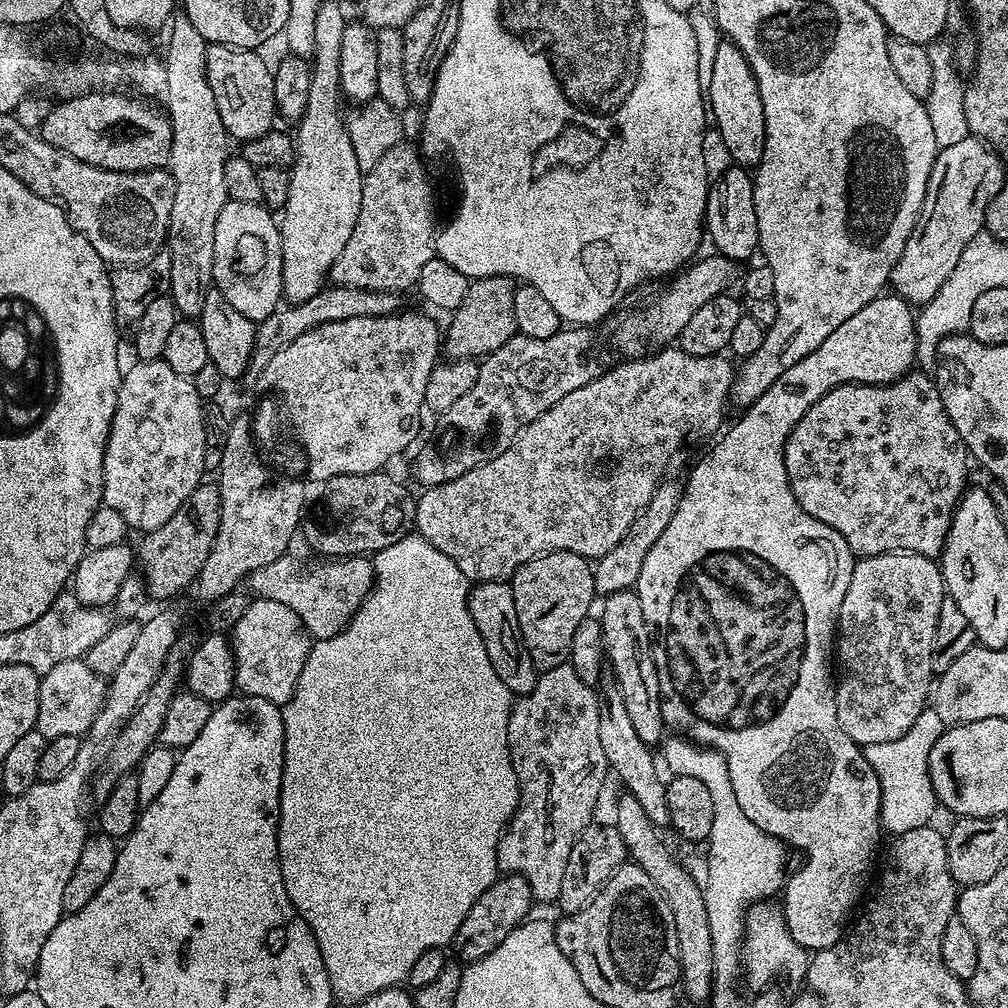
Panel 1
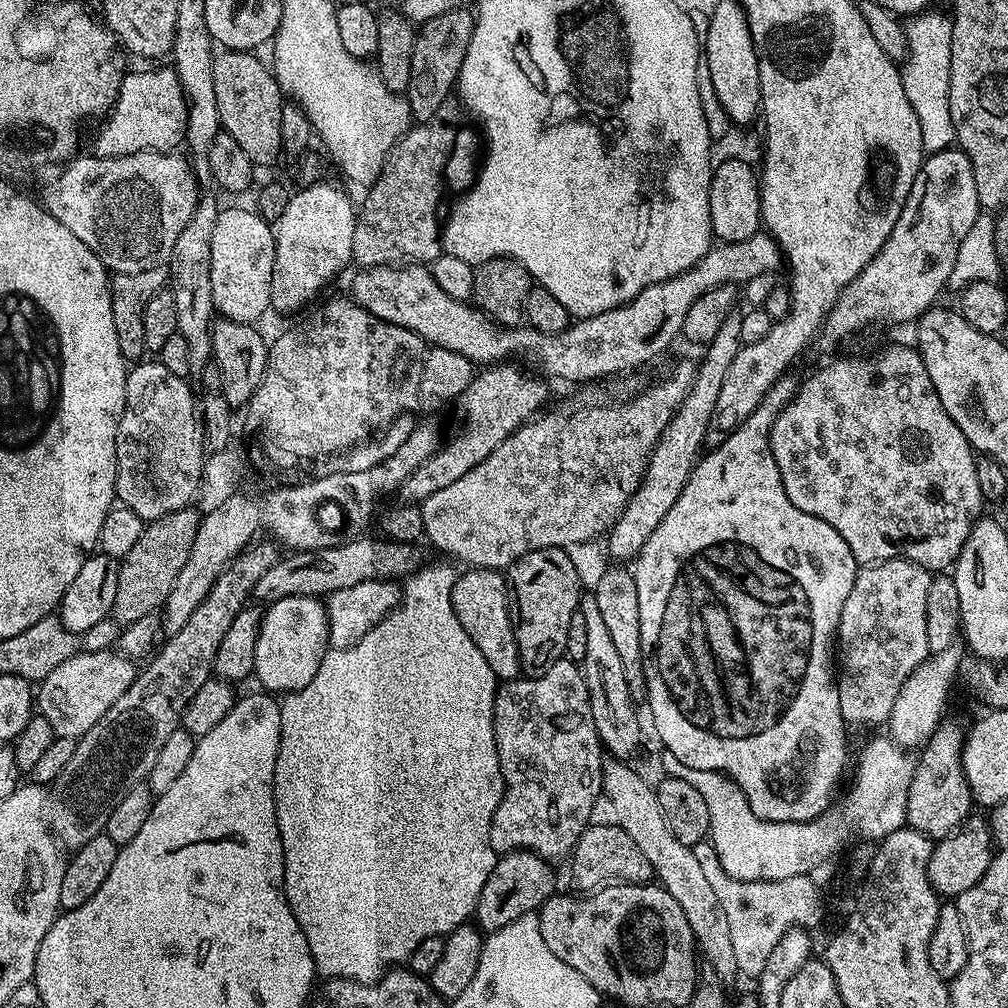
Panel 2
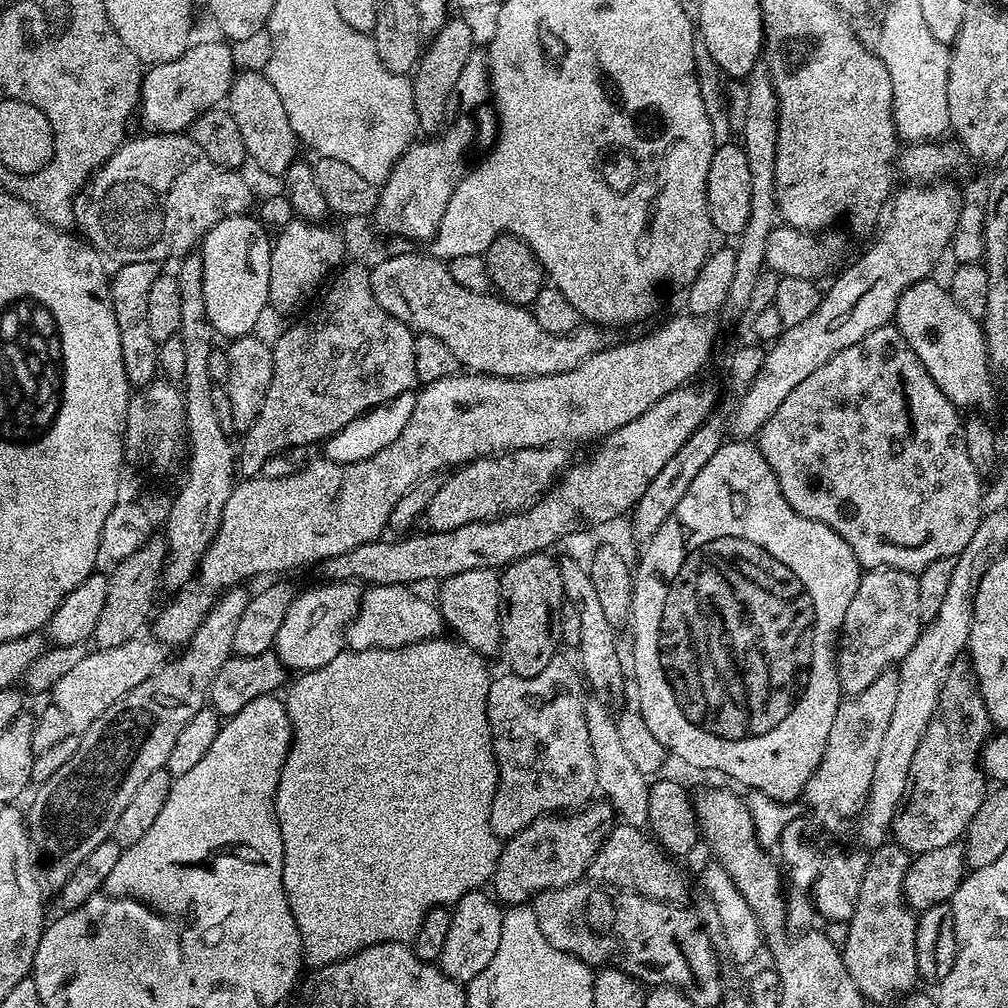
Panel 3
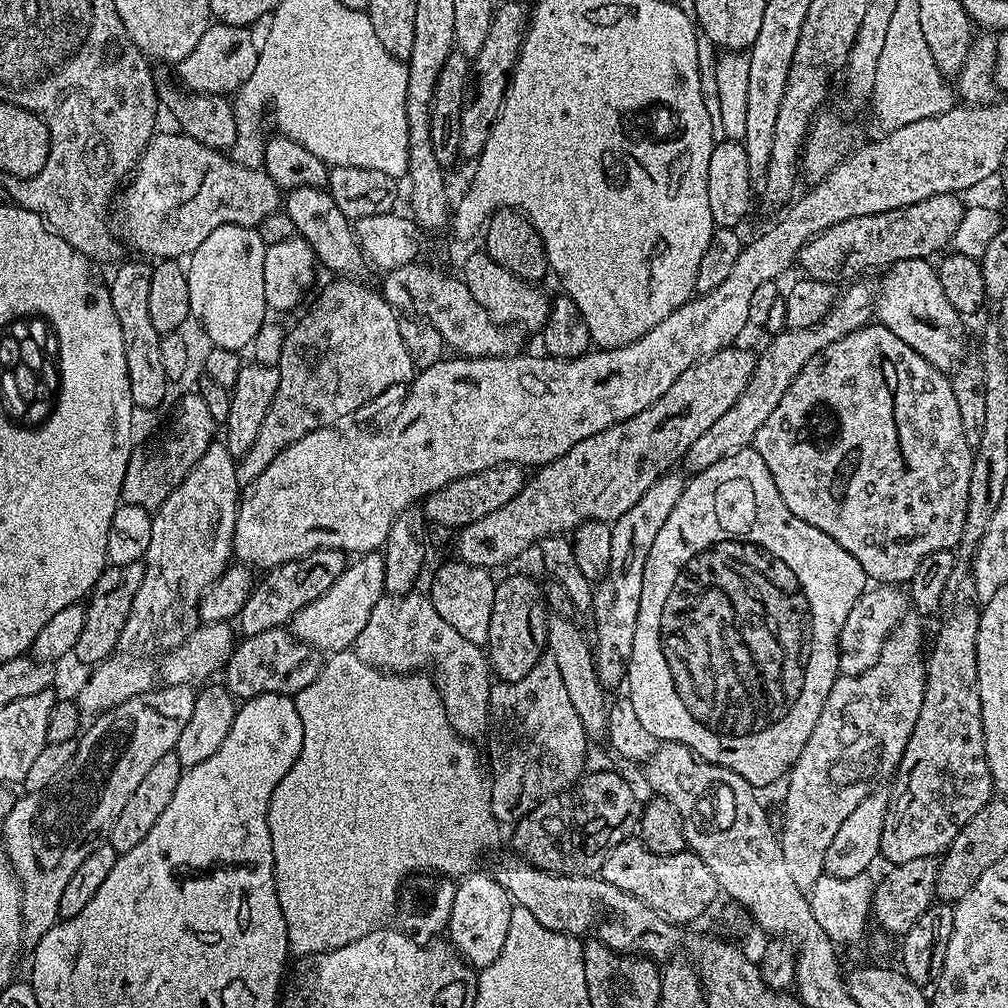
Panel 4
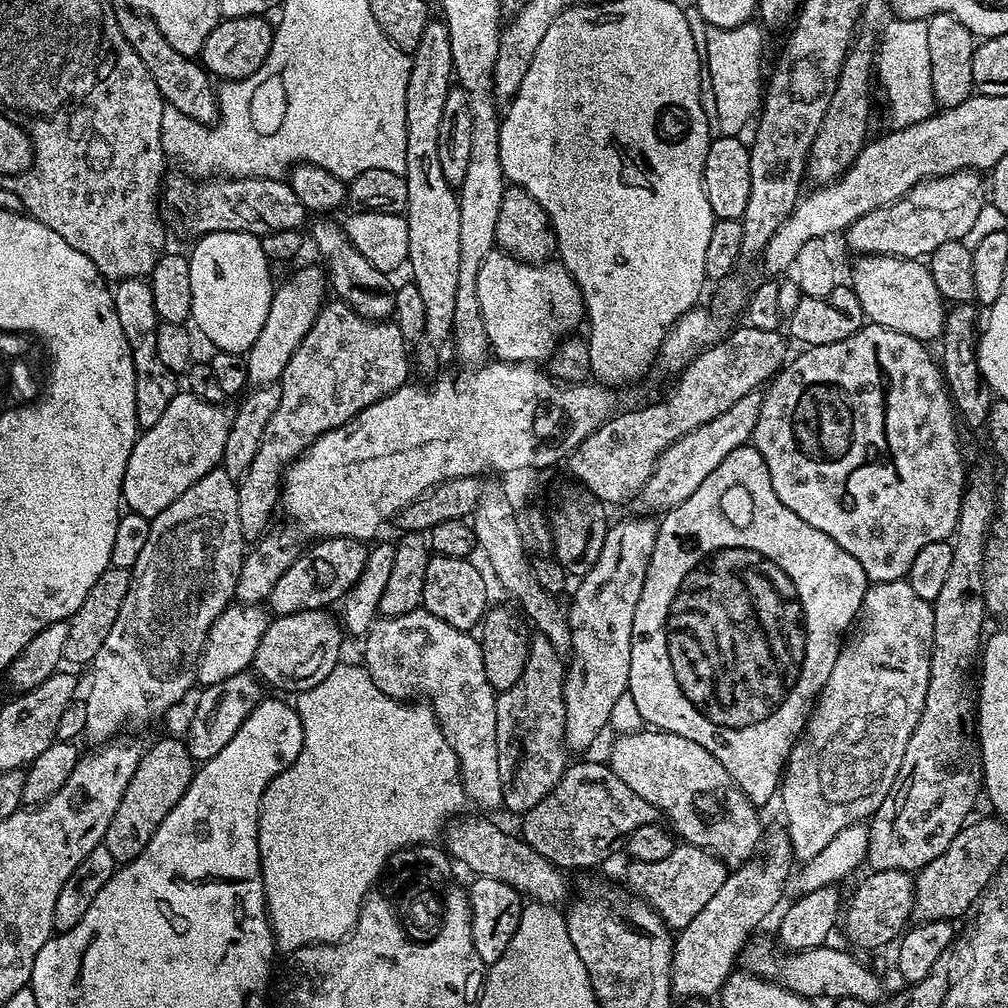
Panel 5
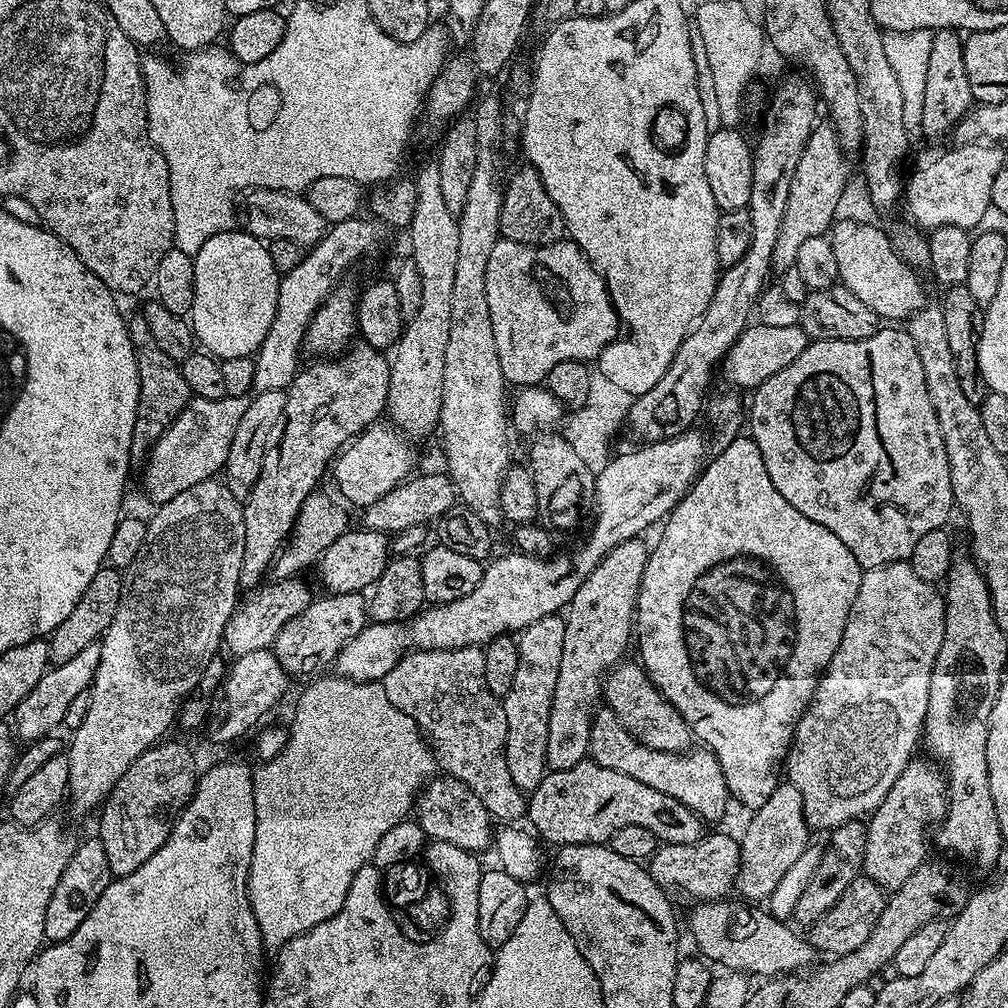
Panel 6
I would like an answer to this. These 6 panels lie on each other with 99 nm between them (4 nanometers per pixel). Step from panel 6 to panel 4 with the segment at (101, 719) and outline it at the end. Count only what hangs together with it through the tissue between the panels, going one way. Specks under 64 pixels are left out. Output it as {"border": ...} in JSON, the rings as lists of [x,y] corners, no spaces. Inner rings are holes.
{"border":[[[214,442],[206,450],[206,454],[202,454],[202,458],[198,458],[198,462],[190,470],[190,474],[186,474],[186,478],[175,488],[173,492],[166,498],[166,502],[162,502],[162,506],[155,509],[152,518],[152,529],[150,530],[150,546],[146,550],[143,558],[144,577],[142,578],[142,586],[138,586],[138,594],[134,596],[134,606],[130,608],[130,618],[126,618],[126,626],[122,630],[122,638],[120,639],[120,648],[128,651],[128,654],[148,654],[144,652],[156,652],[177,648],[182,642],[186,642],[186,638],[190,638],[190,634],[200,624],[200,599],[202,594],[206,594],[206,590],[213,582],[230,566],[233,559],[232,543],[234,542],[234,526],[236,525],[236,510],[242,499],[242,485],[236,480],[237,461],[228,453],[228,449],[223,443]]]}

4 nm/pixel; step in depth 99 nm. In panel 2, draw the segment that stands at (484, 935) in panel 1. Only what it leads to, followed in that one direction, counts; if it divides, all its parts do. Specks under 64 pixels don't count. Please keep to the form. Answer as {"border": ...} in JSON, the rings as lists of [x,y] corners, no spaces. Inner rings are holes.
{"border":[[[505,852],[499,857],[490,870],[490,878],[486,878],[486,886],[482,886],[482,894],[478,894],[478,902],[474,913],[475,923],[481,933],[487,934],[502,930],[514,918],[522,918],[522,914],[536,912],[554,894],[552,888],[556,884],[556,876],[552,873],[553,865],[541,856],[532,852]]]}

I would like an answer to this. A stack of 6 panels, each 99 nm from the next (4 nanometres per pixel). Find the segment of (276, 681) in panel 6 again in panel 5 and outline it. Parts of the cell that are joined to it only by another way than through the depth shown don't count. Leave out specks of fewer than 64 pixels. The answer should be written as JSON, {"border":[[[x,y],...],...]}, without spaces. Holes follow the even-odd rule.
{"border":[[[248,672],[234,674],[234,678],[226,678],[226,682],[209,684],[203,689],[204,693],[196,700],[196,709],[192,712],[192,721],[188,724],[188,736],[186,743],[188,753],[191,754],[193,761],[203,762],[214,758],[234,734],[238,734],[238,726],[246,722],[246,718],[258,706],[262,699],[262,684],[255,675]]]}

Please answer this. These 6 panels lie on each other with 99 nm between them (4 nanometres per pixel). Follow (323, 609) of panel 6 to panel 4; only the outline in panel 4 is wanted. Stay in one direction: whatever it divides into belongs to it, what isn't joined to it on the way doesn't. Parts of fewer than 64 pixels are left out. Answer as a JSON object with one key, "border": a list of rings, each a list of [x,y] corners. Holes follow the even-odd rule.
{"border":[[[281,626],[257,636],[244,636],[235,645],[232,656],[224,665],[222,680],[228,691],[240,702],[260,696],[263,692],[292,696],[306,690],[306,686],[318,678],[321,667],[321,653],[302,643],[287,627]]]}

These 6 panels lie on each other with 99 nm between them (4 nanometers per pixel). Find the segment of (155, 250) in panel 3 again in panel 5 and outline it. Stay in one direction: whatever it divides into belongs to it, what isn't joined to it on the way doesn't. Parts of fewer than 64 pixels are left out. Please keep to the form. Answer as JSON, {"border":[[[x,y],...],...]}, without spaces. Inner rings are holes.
{"border":[[[257,176],[216,178],[211,182],[197,183],[200,185],[196,193],[188,192],[185,196],[182,181],[176,180],[170,184],[163,189],[163,203],[168,203],[176,212],[184,208],[184,224],[195,234],[249,232],[251,236],[261,237],[278,230],[301,230],[310,216],[308,209],[298,202],[298,194],[294,194],[291,183],[283,179],[263,180]]]}

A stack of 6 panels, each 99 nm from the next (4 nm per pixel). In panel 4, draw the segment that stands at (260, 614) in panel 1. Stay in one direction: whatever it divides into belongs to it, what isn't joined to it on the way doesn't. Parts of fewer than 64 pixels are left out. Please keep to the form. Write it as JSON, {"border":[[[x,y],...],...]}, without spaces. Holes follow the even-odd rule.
{"border":[[[383,551],[357,555],[348,567],[344,568],[342,578],[338,578],[338,582],[334,582],[334,586],[330,586],[326,594],[314,598],[310,606],[292,617],[290,631],[302,643],[321,653],[347,652],[355,645],[358,634],[362,634],[374,606],[378,606],[378,602],[385,595]]]}

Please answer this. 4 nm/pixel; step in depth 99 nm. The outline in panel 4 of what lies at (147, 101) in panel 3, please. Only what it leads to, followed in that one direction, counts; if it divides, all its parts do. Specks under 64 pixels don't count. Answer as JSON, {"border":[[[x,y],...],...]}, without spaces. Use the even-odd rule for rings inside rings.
{"border":[[[213,22],[209,24],[206,34],[202,34],[198,46],[194,46],[194,50],[179,61],[179,83],[190,92],[205,92],[211,96],[235,94],[250,78],[250,74],[254,74],[260,54],[261,49],[254,46],[248,26]]]}

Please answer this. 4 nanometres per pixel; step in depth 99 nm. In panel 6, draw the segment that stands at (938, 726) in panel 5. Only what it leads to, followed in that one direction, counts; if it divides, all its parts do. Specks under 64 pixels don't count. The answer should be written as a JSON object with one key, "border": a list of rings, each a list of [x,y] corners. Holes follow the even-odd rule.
{"border":[[[913,758],[898,774],[894,786],[886,794],[886,798],[870,813],[866,820],[866,850],[864,851],[863,875],[868,876],[879,888],[894,890],[914,874],[920,865],[929,859],[930,832],[927,832],[928,820],[939,822],[944,819],[944,811],[948,809],[948,781],[941,769],[931,759]]]}

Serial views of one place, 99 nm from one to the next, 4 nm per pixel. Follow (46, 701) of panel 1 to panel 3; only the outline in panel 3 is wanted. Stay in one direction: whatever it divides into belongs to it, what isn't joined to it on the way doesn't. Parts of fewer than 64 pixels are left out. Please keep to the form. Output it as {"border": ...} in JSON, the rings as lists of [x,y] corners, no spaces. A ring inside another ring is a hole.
{"border":[[[137,638],[130,642],[122,642],[122,646],[113,648],[96,648],[89,651],[78,666],[74,666],[64,677],[52,687],[50,693],[51,703],[62,710],[69,729],[73,733],[82,734],[110,706],[114,706],[134,686],[146,682],[150,674],[154,674],[162,665],[167,664],[170,652],[165,645],[160,644],[155,638]]]}

